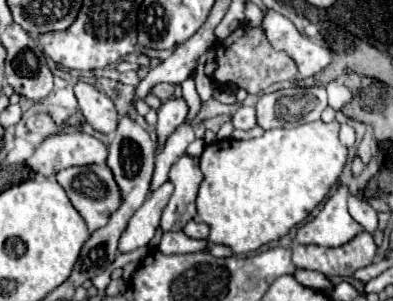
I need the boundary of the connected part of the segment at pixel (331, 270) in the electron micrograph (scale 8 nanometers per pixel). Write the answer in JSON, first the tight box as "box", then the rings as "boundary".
{"box":[292,231,376,277],"boundary":[[[362,231],[350,243],[326,249],[314,245],[294,245],[292,261],[298,269],[320,271],[326,277],[350,277],[354,271],[368,267],[376,257],[376,243],[370,233]]]}

